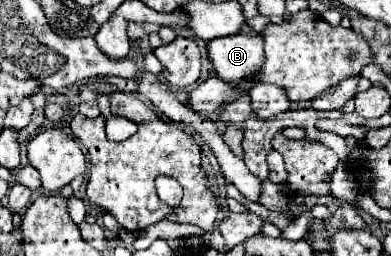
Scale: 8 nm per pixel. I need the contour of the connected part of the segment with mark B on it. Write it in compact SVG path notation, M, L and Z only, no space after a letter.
M247 25L239 35L213 39L207 43L207 51L215 73L223 81L247 91L253 85L249 77L259 71L263 63L263 37Z

